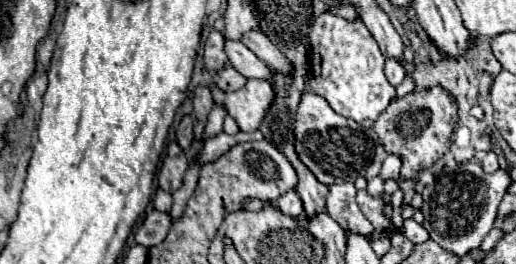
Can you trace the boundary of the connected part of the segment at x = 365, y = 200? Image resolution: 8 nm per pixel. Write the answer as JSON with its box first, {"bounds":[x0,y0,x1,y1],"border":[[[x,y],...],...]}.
{"bounds":[356,190,392,230],"border":[[[360,190],[358,196],[356,196],[356,202],[362,208],[364,216],[374,224],[376,230],[384,230],[386,226],[392,226],[392,222],[382,214],[382,206],[386,202],[384,198],[370,198],[366,194],[366,190]]]}

